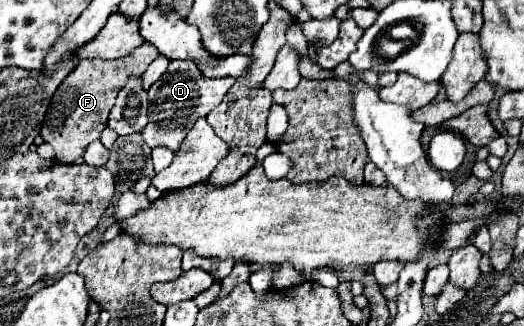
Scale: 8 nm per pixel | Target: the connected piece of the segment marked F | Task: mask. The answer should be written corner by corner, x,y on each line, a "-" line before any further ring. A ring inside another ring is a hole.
142,44
130,56
120,60
102,60
102,58
84,58
58,86
54,98
48,106
46,118
40,128
40,136
44,142
52,144
56,152
56,160
62,164
72,164
78,156
84,154
86,146
100,138
108,122
108,112
114,106
114,98
118,90
126,84
130,74
144,74
148,64
158,58
158,50
152,44

